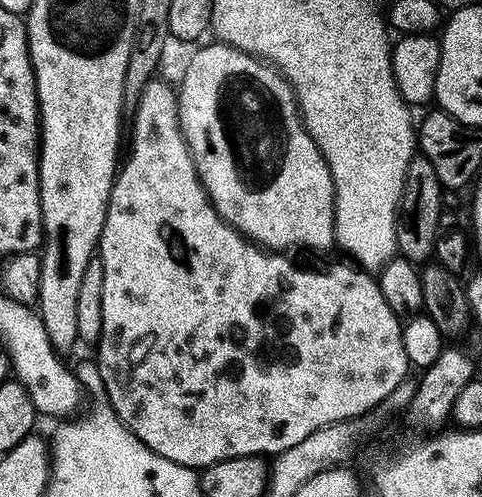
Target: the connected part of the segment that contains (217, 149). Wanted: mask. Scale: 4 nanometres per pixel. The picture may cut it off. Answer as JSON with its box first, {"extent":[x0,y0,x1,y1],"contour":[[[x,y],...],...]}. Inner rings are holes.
{"extent":[178,42,336,250],"contour":[[[211,42],[205,48],[200,48],[188,60],[184,68],[184,77],[178,83],[178,99],[180,102],[180,129],[184,131],[184,141],[192,155],[192,161],[196,167],[196,173],[200,176],[200,184],[208,196],[209,202],[219,216],[236,229],[242,236],[257,243],[262,248],[269,250],[289,250],[288,248],[332,248],[336,243],[336,223],[334,222],[334,202],[336,191],[332,175],[328,169],[328,163],[324,161],[324,155],[318,150],[316,139],[304,128],[304,122],[300,119],[300,110],[296,102],[296,93],[292,91],[292,85],[280,75],[271,64],[251,56],[249,52],[243,52],[223,42]]]}

